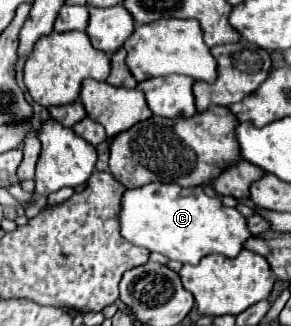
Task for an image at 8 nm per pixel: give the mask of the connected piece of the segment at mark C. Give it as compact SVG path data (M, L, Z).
M148 183L144 187L126 189L118 223L126 241L190 265L196 265L210 253L236 257L242 243L250 237L246 219L236 209L224 207L220 197L208 197L202 187L180 187L168 183Z

